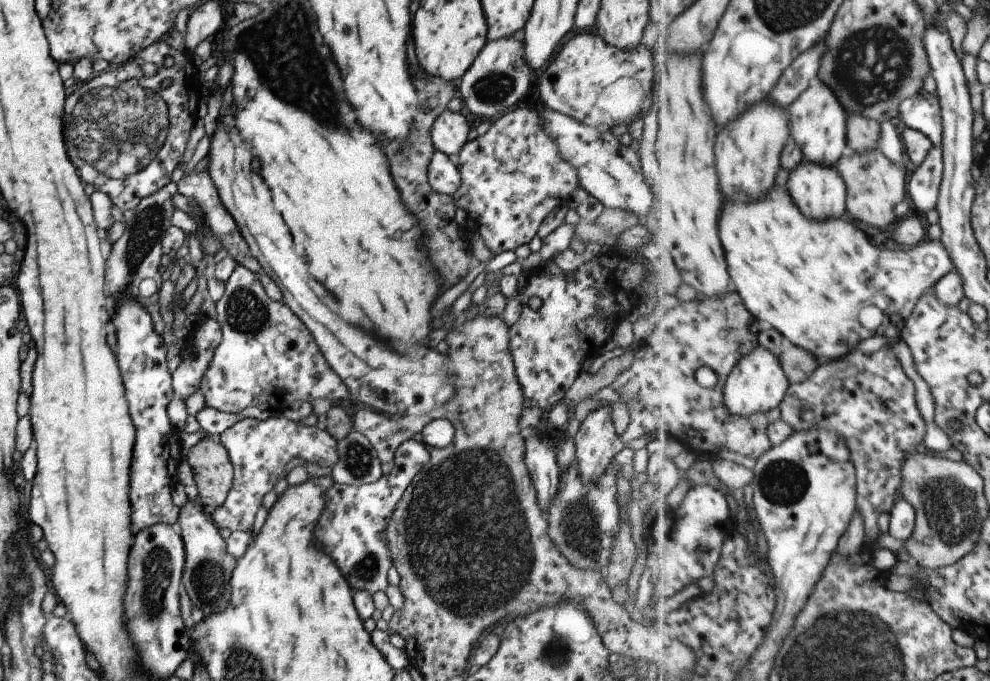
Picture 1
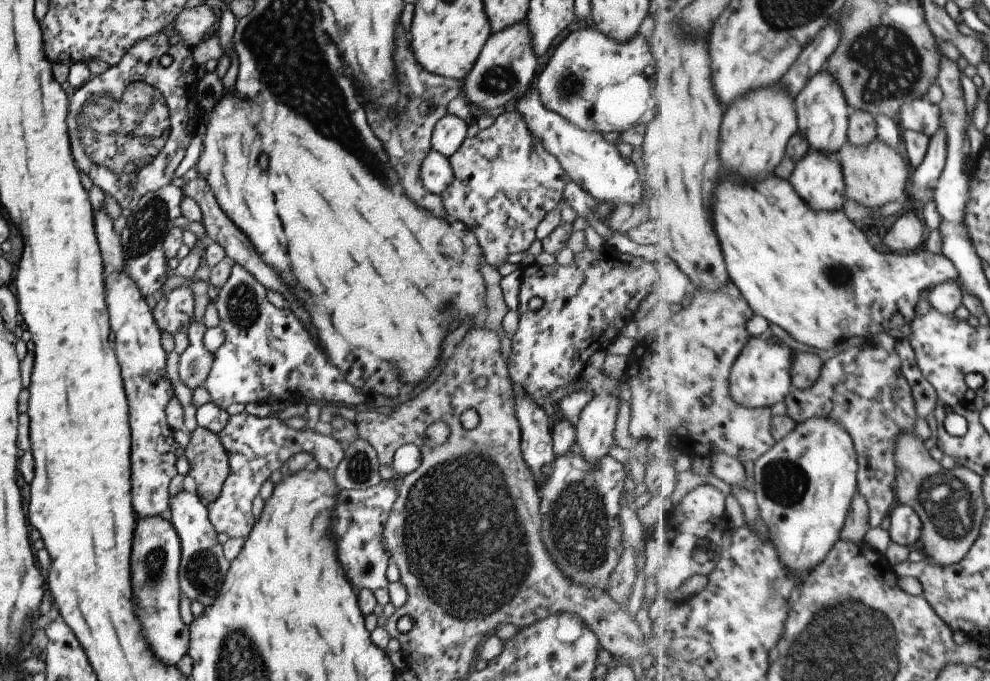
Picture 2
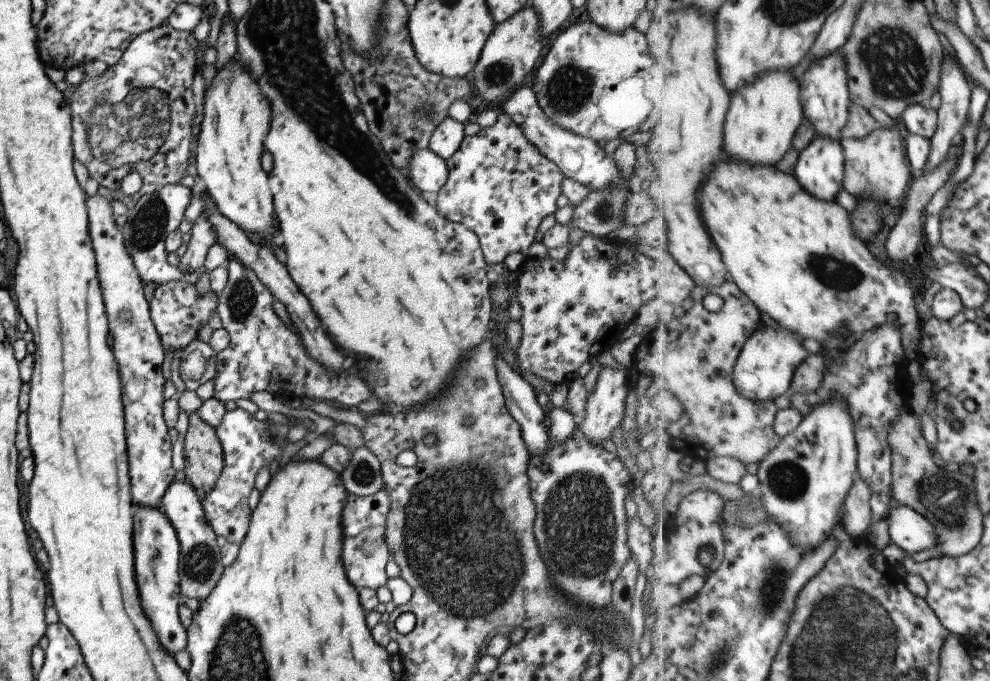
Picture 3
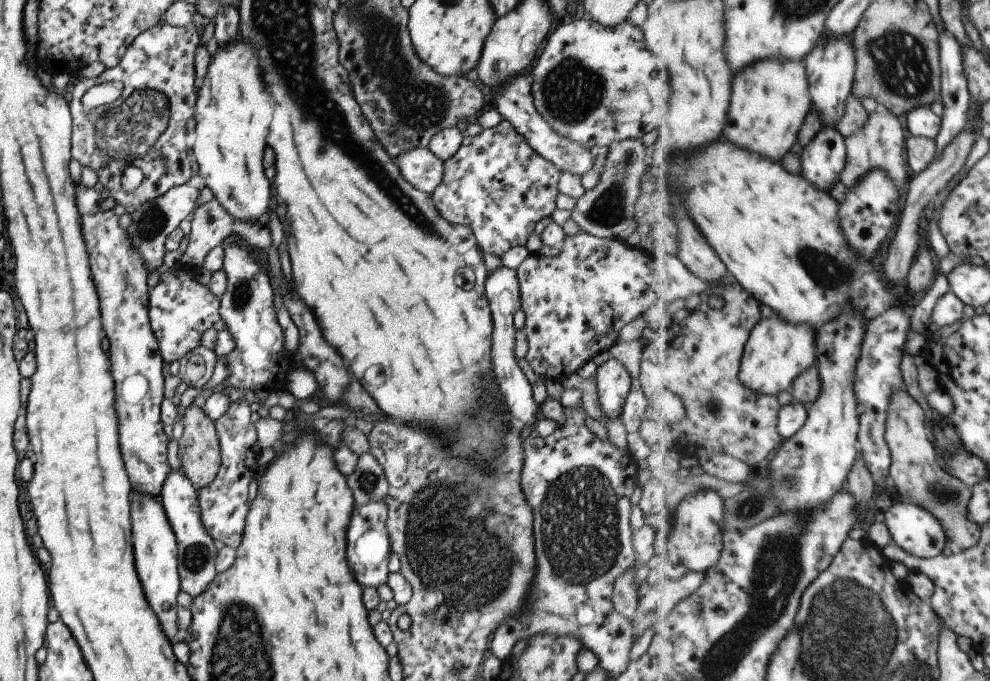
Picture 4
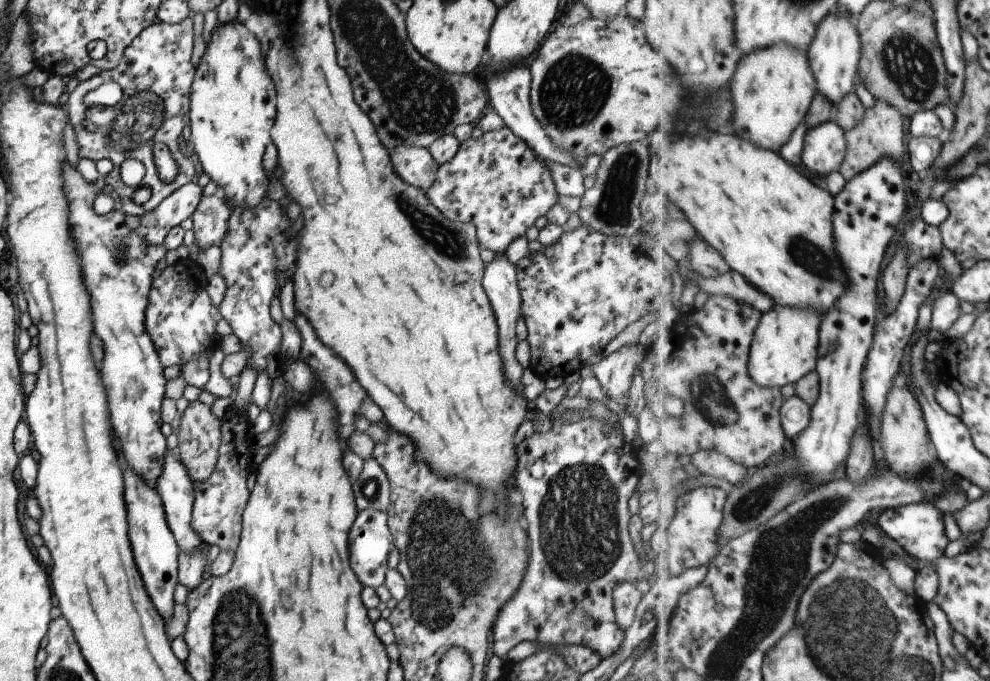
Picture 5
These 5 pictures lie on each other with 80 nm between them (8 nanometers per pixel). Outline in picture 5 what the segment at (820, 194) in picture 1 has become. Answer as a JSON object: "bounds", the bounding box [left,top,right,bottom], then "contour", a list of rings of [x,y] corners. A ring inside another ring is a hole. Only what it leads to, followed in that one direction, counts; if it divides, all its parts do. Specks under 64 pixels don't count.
{"bounds":[802,120,847,178],"contour":[[[836,120],[827,121],[805,132],[802,162],[824,178],[824,174],[839,172],[847,147],[844,128]]]}

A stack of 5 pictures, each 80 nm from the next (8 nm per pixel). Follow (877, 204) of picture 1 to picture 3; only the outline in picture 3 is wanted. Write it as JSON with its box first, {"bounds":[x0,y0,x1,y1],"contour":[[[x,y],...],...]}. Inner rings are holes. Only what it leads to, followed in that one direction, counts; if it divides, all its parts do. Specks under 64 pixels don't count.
{"bounds":[842,126,911,198],"contour":[[[902,126],[877,127],[865,138],[843,138],[842,145],[847,158],[847,167],[844,174],[844,189],[855,198],[861,196],[906,196],[910,190],[911,168],[907,164],[907,154],[901,138]]]}

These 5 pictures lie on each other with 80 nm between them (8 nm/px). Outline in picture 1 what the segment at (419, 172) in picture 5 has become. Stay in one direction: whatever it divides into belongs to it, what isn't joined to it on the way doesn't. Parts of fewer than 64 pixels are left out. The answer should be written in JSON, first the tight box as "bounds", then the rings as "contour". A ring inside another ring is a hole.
{"bounds":[426,151,460,196],"contour":[[[433,151],[426,166],[426,177],[431,190],[449,196],[460,183],[454,161],[442,152]]]}

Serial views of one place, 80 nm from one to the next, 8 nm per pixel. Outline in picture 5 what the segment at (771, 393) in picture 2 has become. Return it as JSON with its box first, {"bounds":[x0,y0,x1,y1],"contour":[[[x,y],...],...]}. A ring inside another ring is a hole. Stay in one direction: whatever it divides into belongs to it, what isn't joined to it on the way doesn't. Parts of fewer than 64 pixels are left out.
{"bounds":[749,305,824,387],"contour":[[[775,305],[762,313],[752,342],[749,372],[755,383],[764,387],[794,385],[805,375],[816,370],[820,358],[820,326],[824,319],[821,310],[815,308],[787,308]]]}

